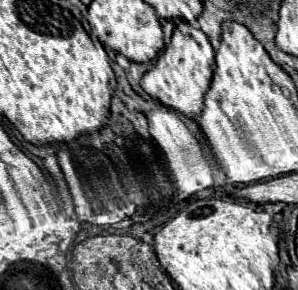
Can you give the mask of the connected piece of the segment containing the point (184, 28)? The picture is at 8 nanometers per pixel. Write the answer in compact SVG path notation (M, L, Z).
M179 21L175 25L171 43L159 55L155 67L147 71L141 79L141 87L163 105L183 113L185 117L199 117L203 109L203 97L211 85L211 75L215 67L215 51L201 29L191 27L187 21Z

